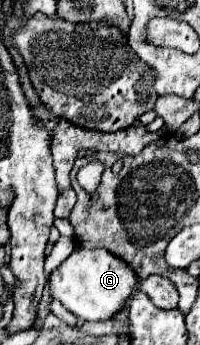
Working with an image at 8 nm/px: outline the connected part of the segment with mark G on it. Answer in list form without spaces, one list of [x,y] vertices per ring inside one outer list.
[[[81,248],[73,252],[49,278],[51,296],[59,300],[71,314],[85,322],[109,320],[115,314],[119,314],[127,306],[127,300],[135,294],[137,284],[139,278],[135,270],[127,262],[123,262],[121,258],[113,256],[103,248]]]

